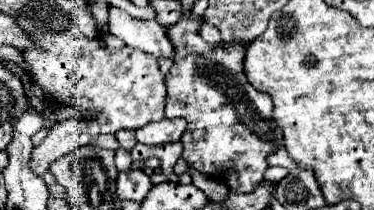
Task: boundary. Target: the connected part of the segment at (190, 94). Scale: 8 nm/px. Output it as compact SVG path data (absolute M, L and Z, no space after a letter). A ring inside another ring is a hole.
M194 16L198 22L176 22L168 28L168 38L176 48L174 64L168 72L166 80L166 116L168 118L184 118L188 122L188 128L184 136L180 138L184 150L182 158L186 164L198 172L204 172L212 178L222 180L232 192L252 192L258 186L258 178L264 178L264 170L268 168L266 156L272 154L272 150L282 148L282 134L276 122L272 120L272 98L268 94L258 92L252 88L252 84L246 80L246 74L242 70L244 60L244 46L216 46L210 48L200 38L200 26L202 20Z

